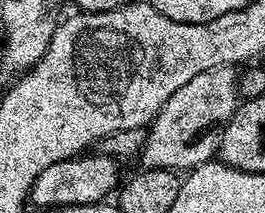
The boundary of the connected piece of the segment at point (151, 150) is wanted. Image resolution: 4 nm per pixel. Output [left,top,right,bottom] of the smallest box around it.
[141,64,239,170]

